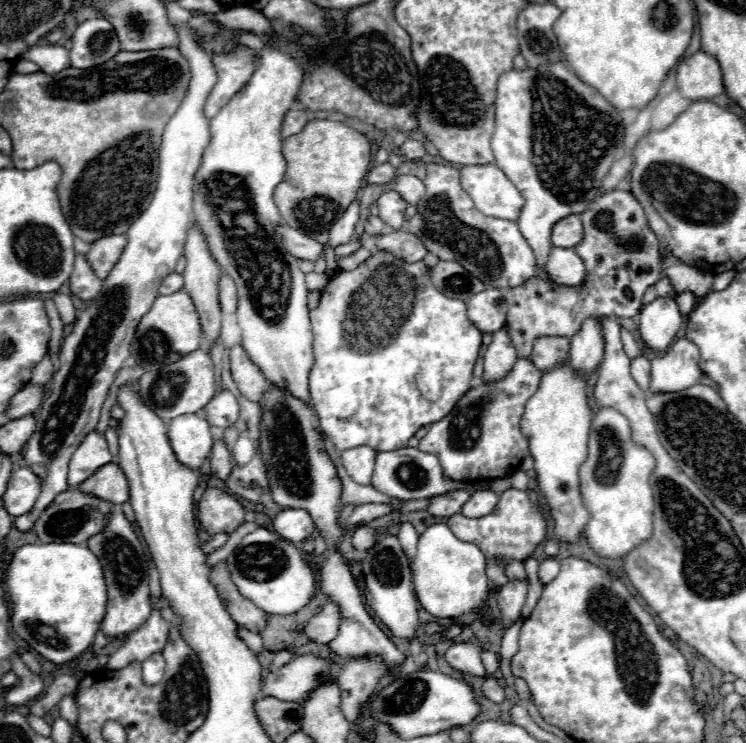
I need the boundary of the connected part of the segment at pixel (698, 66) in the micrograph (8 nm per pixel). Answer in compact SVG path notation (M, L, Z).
M702 50L680 60L676 68L676 84L688 100L712 100L714 96L724 94L720 64L714 56Z

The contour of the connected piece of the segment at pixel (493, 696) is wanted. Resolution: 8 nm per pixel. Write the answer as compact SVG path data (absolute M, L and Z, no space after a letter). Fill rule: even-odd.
M486 676L484 684L482 684L482 694L492 702L502 702L504 700L504 688L498 684L498 680L494 676Z

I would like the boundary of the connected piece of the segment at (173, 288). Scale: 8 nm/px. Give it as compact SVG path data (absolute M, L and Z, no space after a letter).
M172 272L170 276L164 278L164 282L160 284L160 294L172 294L172 292L178 292L182 290L184 286L184 276L178 274L178 272Z

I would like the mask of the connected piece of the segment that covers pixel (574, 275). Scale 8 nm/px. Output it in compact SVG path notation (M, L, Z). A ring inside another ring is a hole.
M552 248L552 256L548 260L548 276L552 276L552 280L558 284L582 286L586 280L586 266L574 250Z

